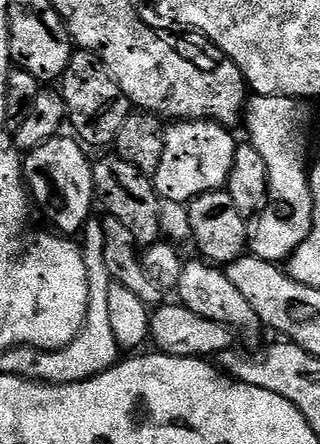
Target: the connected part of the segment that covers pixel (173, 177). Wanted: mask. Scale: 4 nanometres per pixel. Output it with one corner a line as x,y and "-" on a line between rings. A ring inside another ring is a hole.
176,120
165,127
162,162
158,162
154,173
156,195
161,201
168,203
169,200
172,204
184,206
202,194
219,192
227,185
238,147
238,140
228,132
231,131
225,125
216,123
215,120

